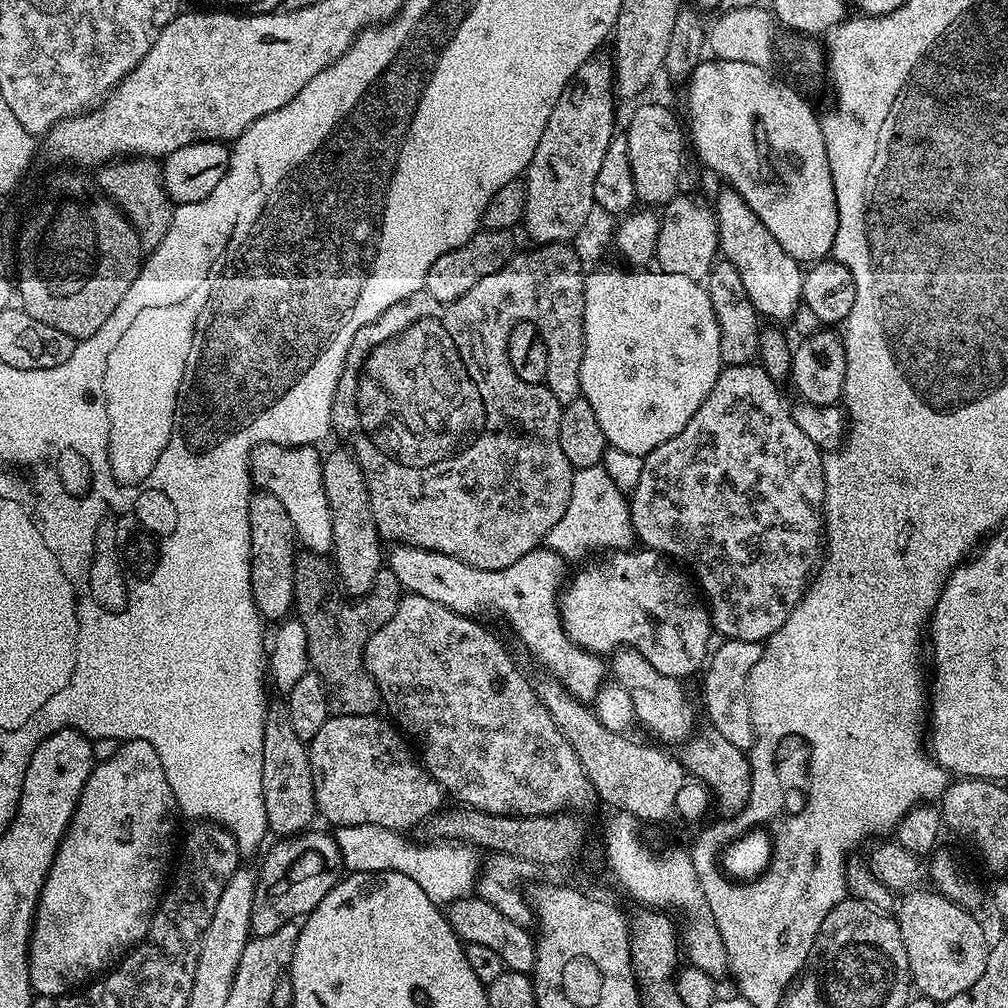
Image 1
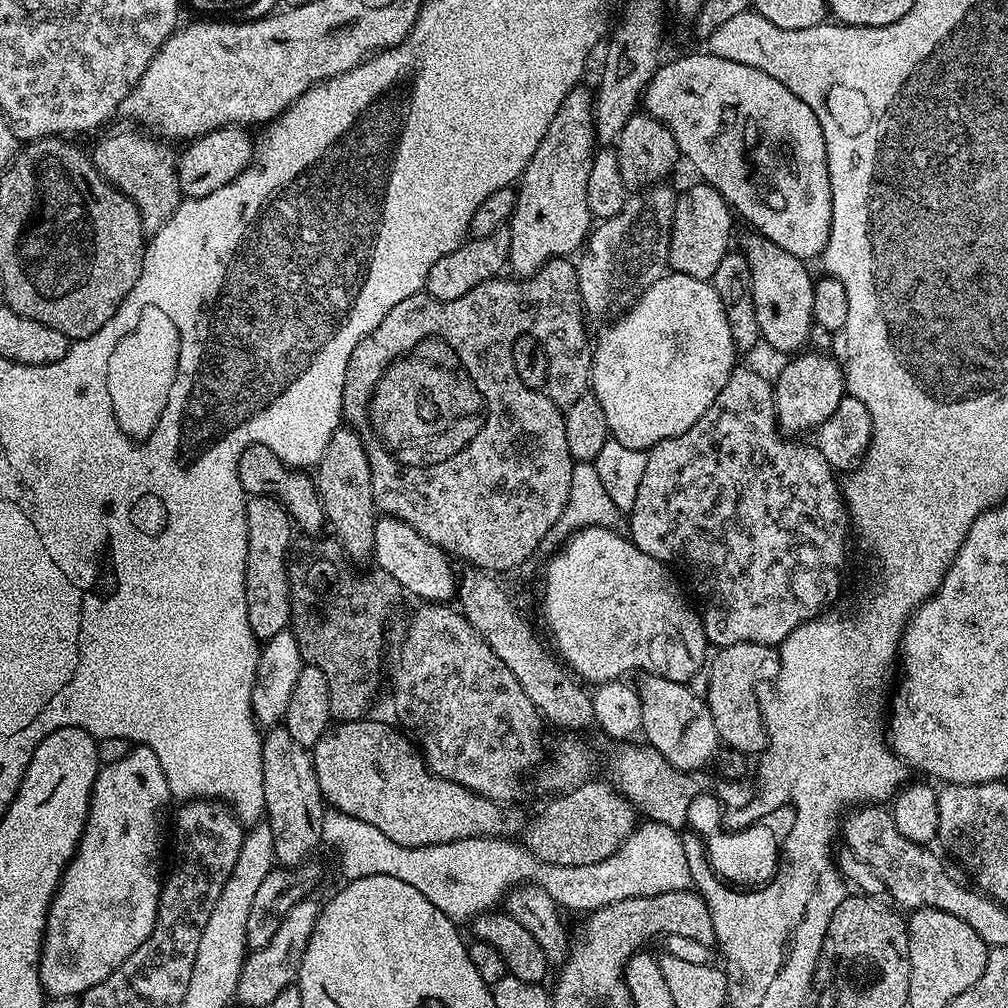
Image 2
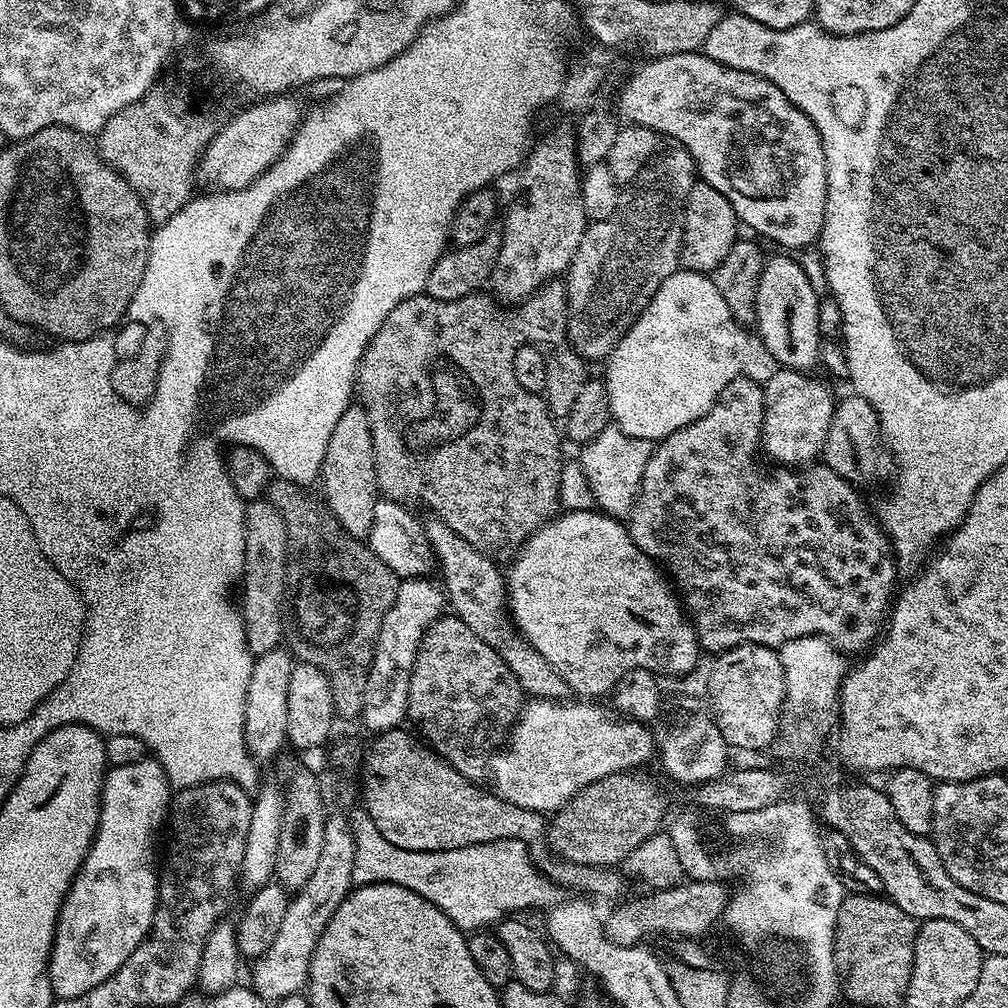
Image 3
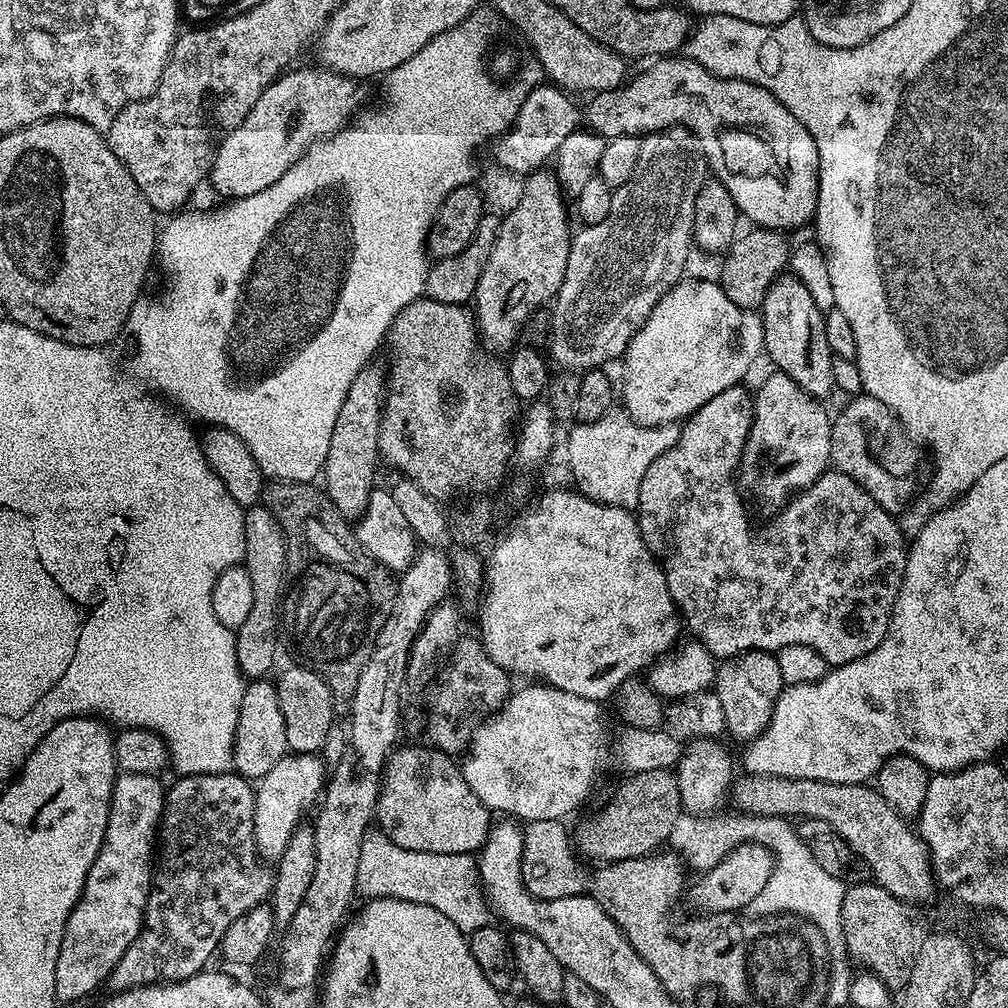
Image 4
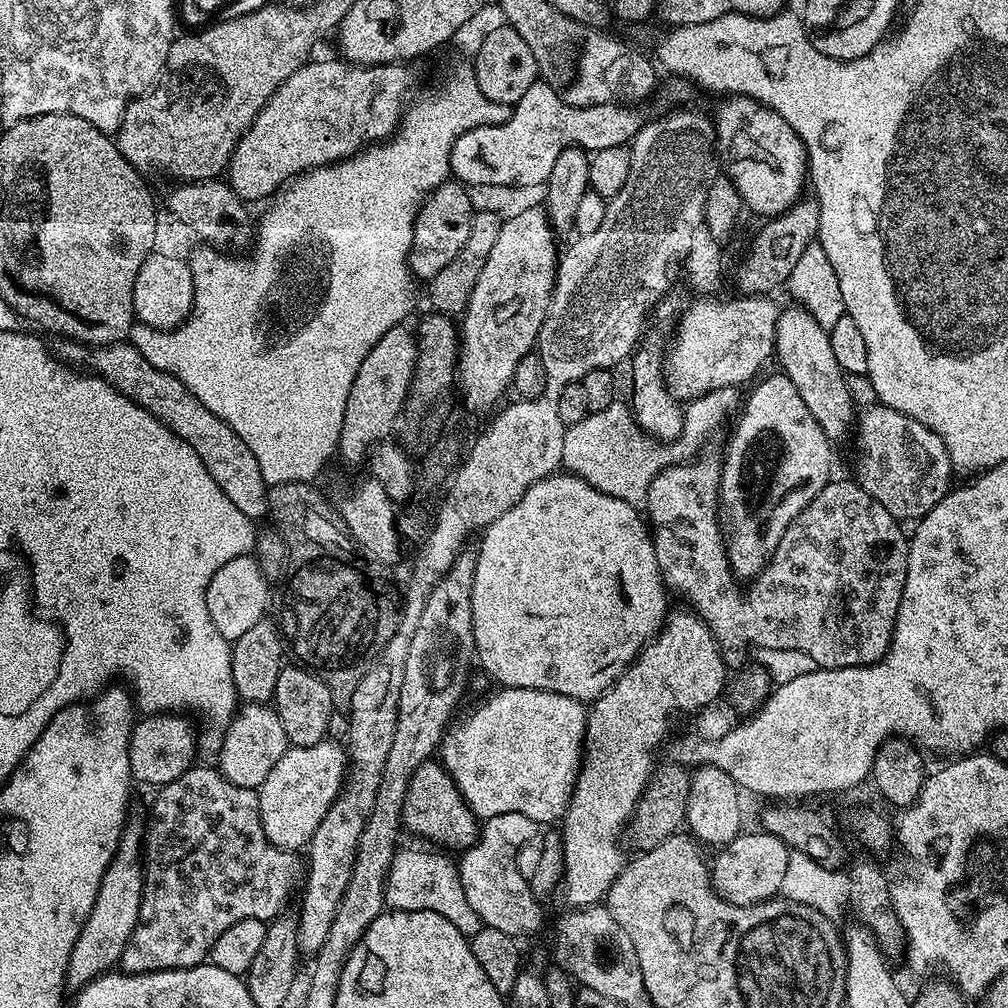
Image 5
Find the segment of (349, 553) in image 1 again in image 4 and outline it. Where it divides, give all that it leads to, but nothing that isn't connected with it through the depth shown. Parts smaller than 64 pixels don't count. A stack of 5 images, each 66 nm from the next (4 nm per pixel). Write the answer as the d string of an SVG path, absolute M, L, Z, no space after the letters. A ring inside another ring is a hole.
M369 362L364 369L350 382L350 390L346 390L346 402L342 402L342 410L338 410L338 422L334 422L334 434L330 434L330 450L326 450L326 462L322 473L324 488L328 491L328 500L336 507L340 516L345 516L351 522L359 521L364 515L366 506L370 502L370 494L377 487L376 463L380 464L382 457L379 450L379 430L383 420L383 410L386 397L386 372Z

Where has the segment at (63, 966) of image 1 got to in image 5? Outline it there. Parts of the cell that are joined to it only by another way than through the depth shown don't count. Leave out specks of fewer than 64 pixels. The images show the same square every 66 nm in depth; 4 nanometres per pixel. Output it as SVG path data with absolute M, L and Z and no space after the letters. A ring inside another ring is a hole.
M135 818L129 819L120 836L120 844L116 848L114 858L102 878L102 886L98 886L98 898L94 908L90 910L88 921L78 934L78 942L70 950L68 975L66 984L69 989L79 990L91 980L115 969L120 962L122 950L126 950L126 942L138 922L138 910L142 902L142 886L144 885L144 834L146 828Z

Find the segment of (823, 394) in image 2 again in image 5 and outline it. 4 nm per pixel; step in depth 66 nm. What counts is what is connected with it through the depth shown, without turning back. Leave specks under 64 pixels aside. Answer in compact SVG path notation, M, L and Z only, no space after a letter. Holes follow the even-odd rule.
M775 375L766 377L764 381L761 379L749 396L747 393L742 411L739 413L740 421L737 422L736 429L728 440L728 449L722 452L720 470L722 531L726 537L728 565L744 582L760 575L770 562L778 542L782 542L782 534L786 534L794 518L798 518L798 514L802 514L802 510L810 506L812 499L828 485L833 475L833 441L829 440L822 426L818 426L814 414L810 414L810 409L806 407L806 402L802 402L802 394L798 394L794 382L790 382L790 378L786 375Z

